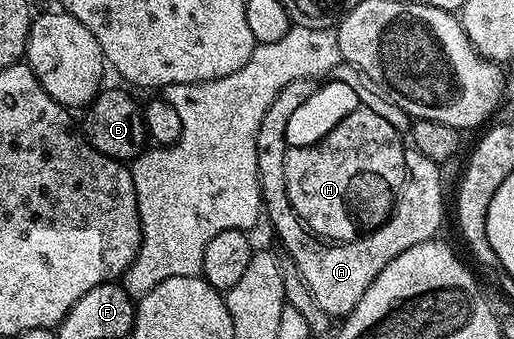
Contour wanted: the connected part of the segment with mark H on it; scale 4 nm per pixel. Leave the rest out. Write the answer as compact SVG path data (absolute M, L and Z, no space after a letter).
M360 105L318 143L285 150L287 198L310 233L330 243L343 243L355 240L361 233L371 232L388 219L407 180L407 150L399 133L397 126L378 115L373 106Z

